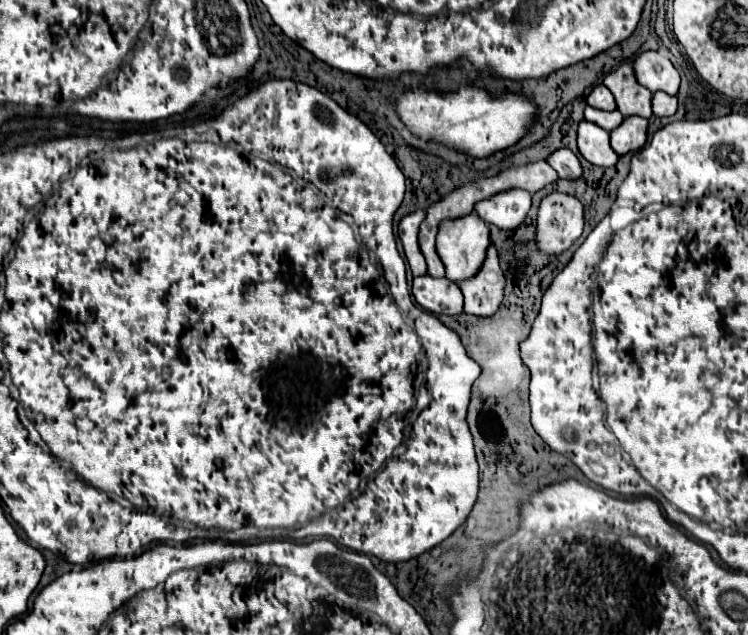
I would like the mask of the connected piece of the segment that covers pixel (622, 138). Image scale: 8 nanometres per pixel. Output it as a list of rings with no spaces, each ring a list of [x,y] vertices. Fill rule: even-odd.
[[[628,116],[618,128],[610,132],[610,144],[618,152],[618,156],[636,152],[646,144],[646,130],[648,130],[646,118]]]

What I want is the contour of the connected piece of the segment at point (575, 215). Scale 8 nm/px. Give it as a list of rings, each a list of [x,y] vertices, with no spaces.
[[[552,192],[542,198],[538,208],[536,244],[548,254],[568,250],[582,234],[584,206],[582,202],[564,192]]]

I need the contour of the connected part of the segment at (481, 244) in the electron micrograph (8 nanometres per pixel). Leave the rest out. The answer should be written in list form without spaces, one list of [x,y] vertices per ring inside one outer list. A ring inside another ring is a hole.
[[[470,212],[460,220],[444,220],[444,224],[440,224],[440,234],[436,236],[438,256],[446,266],[446,278],[450,278],[452,282],[460,282],[468,276],[474,276],[484,262],[488,246],[490,246],[488,226],[484,224],[484,220],[476,216],[476,212]]]

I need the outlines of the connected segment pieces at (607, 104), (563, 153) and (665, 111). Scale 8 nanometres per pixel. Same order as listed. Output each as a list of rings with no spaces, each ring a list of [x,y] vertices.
[[[598,84],[598,86],[588,94],[586,102],[588,102],[592,108],[600,108],[600,110],[616,110],[616,102],[614,102],[612,92],[610,92],[606,86],[602,86],[602,84]]]
[[[560,148],[560,150],[552,152],[548,156],[548,164],[558,172],[560,178],[574,180],[574,178],[578,178],[582,174],[582,166],[580,166],[578,158],[568,148]]]
[[[656,92],[652,96],[652,112],[654,112],[654,116],[674,116],[676,108],[678,108],[676,96],[670,96],[666,92]]]

